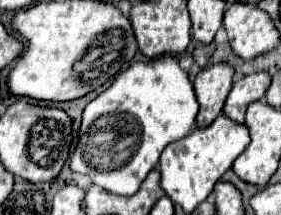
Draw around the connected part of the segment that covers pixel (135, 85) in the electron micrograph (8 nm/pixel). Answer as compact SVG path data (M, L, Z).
M162 55L150 61L130 63L106 91L86 105L80 141L70 155L70 169L88 175L94 185L110 193L134 195L146 175L156 167L164 147L194 129L198 109L192 81L180 69L176 57Z

